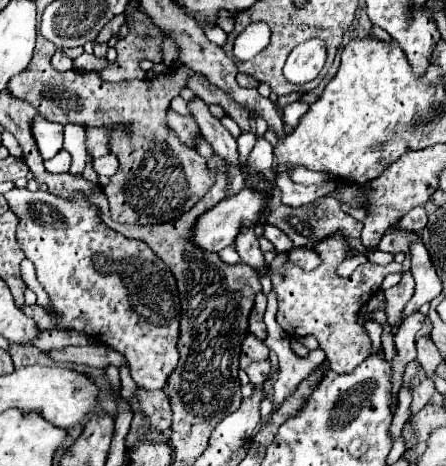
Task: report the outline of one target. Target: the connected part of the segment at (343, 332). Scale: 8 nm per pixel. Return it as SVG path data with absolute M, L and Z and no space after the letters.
M333 233L315 243L313 251L321 257L321 263L313 271L293 265L289 253L277 253L268 275L279 301L277 323L281 329L293 337L315 335L335 373L351 373L371 353L371 337L365 327L359 325L359 311L379 291L383 279L389 273L401 273L403 269L403 265L397 261L385 267L367 261L359 265L349 277L339 277L337 267L341 261L355 257L349 253L349 249L351 245L347 237L343 233Z

